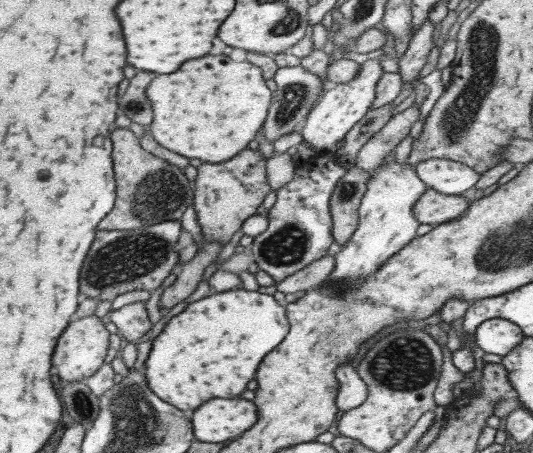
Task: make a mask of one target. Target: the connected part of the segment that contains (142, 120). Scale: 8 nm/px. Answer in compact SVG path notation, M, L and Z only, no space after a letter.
M138 72L128 82L122 98L118 100L118 108L122 115L136 124L147 126L152 120L150 102L146 100L146 94L144 94L144 90L152 78L154 78L152 72Z

